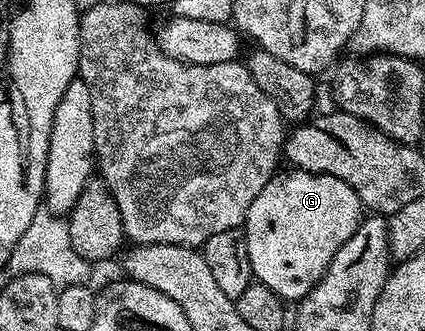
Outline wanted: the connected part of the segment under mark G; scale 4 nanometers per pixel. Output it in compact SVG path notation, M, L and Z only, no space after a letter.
M282 170L251 201L243 232L252 278L286 301L300 301L323 277L335 253L355 233L363 218L361 198L339 177Z

